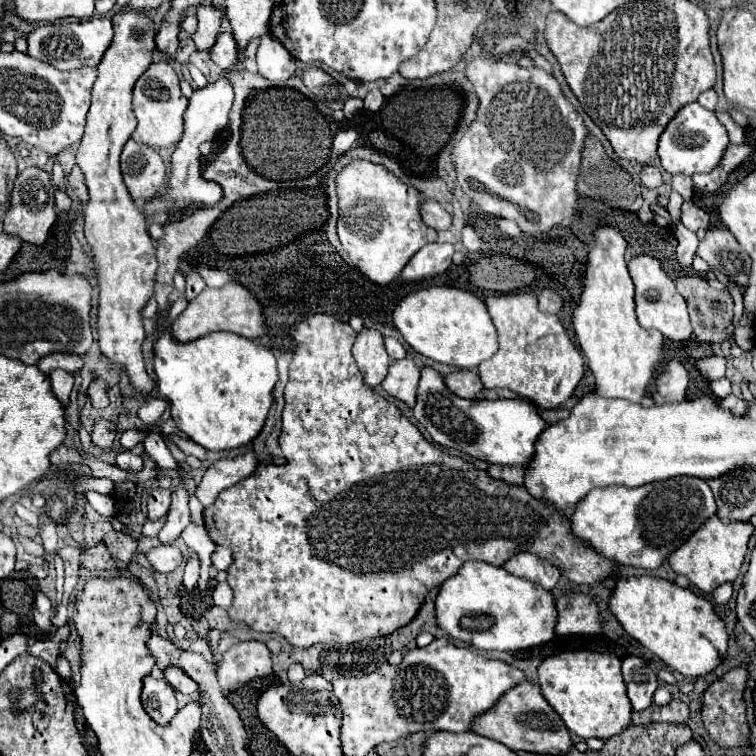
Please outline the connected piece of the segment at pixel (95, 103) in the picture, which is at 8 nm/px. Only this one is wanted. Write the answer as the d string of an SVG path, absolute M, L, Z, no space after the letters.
M119 12L111 18L115 26L115 34L111 40L111 46L107 48L105 56L101 58L97 70L97 80L93 84L93 98L91 98L91 108L87 114L87 126L85 134L81 138L79 150L77 150L77 166L81 168L85 176L85 184L89 188L89 202L83 208L85 214L85 238L91 246L91 270L97 278L99 284L99 308L97 308L97 334L99 334L99 348L109 362L119 364L125 368L131 388L135 394L149 394L151 388L155 388L155 380L147 374L141 344L145 340L145 330L143 330L143 316L141 310L147 304L147 300L153 296L155 290L155 270L157 270L157 260L155 260L155 244L147 232L147 218L143 212L137 208L137 204L131 200L127 186L121 178L119 170L119 154L125 146L125 142L131 138L137 120L131 108L131 90L137 78L147 70L147 66L153 62L151 52L155 50L155 32L153 32L153 22L147 14L143 12Z

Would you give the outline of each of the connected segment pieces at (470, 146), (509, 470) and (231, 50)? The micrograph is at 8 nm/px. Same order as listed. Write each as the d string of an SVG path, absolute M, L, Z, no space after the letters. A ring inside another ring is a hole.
M477 58L465 70L469 80L475 84L475 92L479 96L479 110L477 120L471 124L471 128L451 152L459 184L463 186L463 190L467 188L469 180L483 184L485 190L493 192L493 196L499 196L495 198L493 214L489 215L515 220L527 235L548 232L559 226L563 220L575 214L581 150L585 138L589 136L587 126L563 94L559 82L549 72L537 66L523 68L513 62Z
M489 466L487 472L495 480L503 480L507 484L521 486L523 484L523 474L525 474L525 466Z
M221 32L215 46L209 50L209 54L211 54L211 60L219 68L223 68L223 70L231 68L237 60L237 46L235 46L235 40L233 40L231 32Z

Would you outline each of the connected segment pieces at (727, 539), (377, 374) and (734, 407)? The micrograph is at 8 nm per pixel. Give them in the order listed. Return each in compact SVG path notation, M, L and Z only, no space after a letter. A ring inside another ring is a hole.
M711 516L695 534L691 534L691 538L683 546L679 546L679 550L675 550L675 554L669 556L669 566L675 574L687 576L691 584L703 594L711 594L717 586L733 582L737 578L751 534L751 522L723 522L719 520L719 516Z
M363 328L353 344L353 358L363 374L365 384L371 388L381 384L391 364L391 358L383 346L383 336L375 328Z
M731 394L729 398L725 398L725 400L721 400L721 408L729 410L729 412L731 412L733 416L737 416L737 418L741 418L741 416L747 414L747 402L735 398L733 394ZM729 400L731 400L731 402L729 402Z

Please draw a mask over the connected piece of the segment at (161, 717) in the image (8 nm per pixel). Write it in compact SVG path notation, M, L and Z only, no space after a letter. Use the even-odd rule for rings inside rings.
M147 676L143 680L141 702L143 702L145 712L159 726L167 726L173 720L173 716L177 714L177 710L179 710L175 690L171 688L171 684L167 684L165 680L153 678L153 676Z

